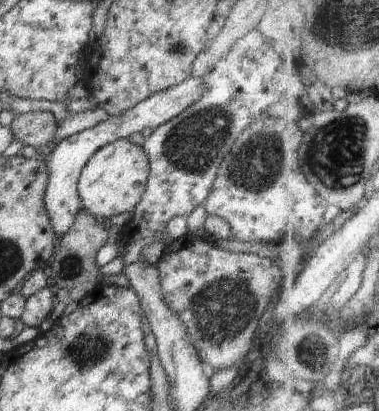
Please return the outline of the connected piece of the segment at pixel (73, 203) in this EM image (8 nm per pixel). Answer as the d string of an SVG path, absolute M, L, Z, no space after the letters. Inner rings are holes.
M202 77L190 78L167 90L153 93L134 108L130 108L118 116L110 115L106 122L100 122L93 128L68 136L68 138L56 143L52 151L47 156L42 157L48 170L44 206L46 206L46 212L48 212L48 218L50 218L50 224L52 224L52 230L54 230L56 237L64 236L72 228L78 212L83 209L83 203L78 197L78 178L80 178L81 171L94 152L104 148L106 144L116 142L116 140L128 140L131 135L141 133L145 128L152 128L153 130L158 128L174 116L178 116L190 104L194 104L204 94L204 90L206 88L204 88Z

